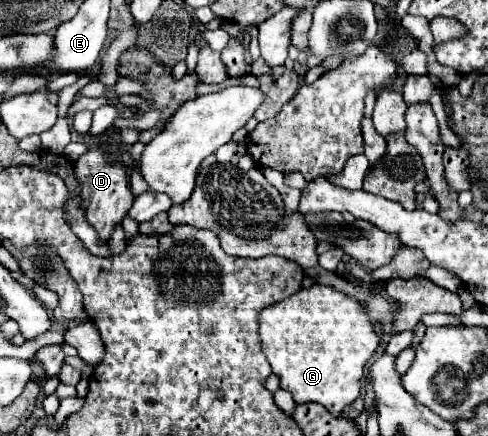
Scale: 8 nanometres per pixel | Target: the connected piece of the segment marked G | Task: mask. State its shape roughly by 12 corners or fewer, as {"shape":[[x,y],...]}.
{"shape":[[318,283],[260,313],[296,403],[340,417],[380,345],[364,303]]}

